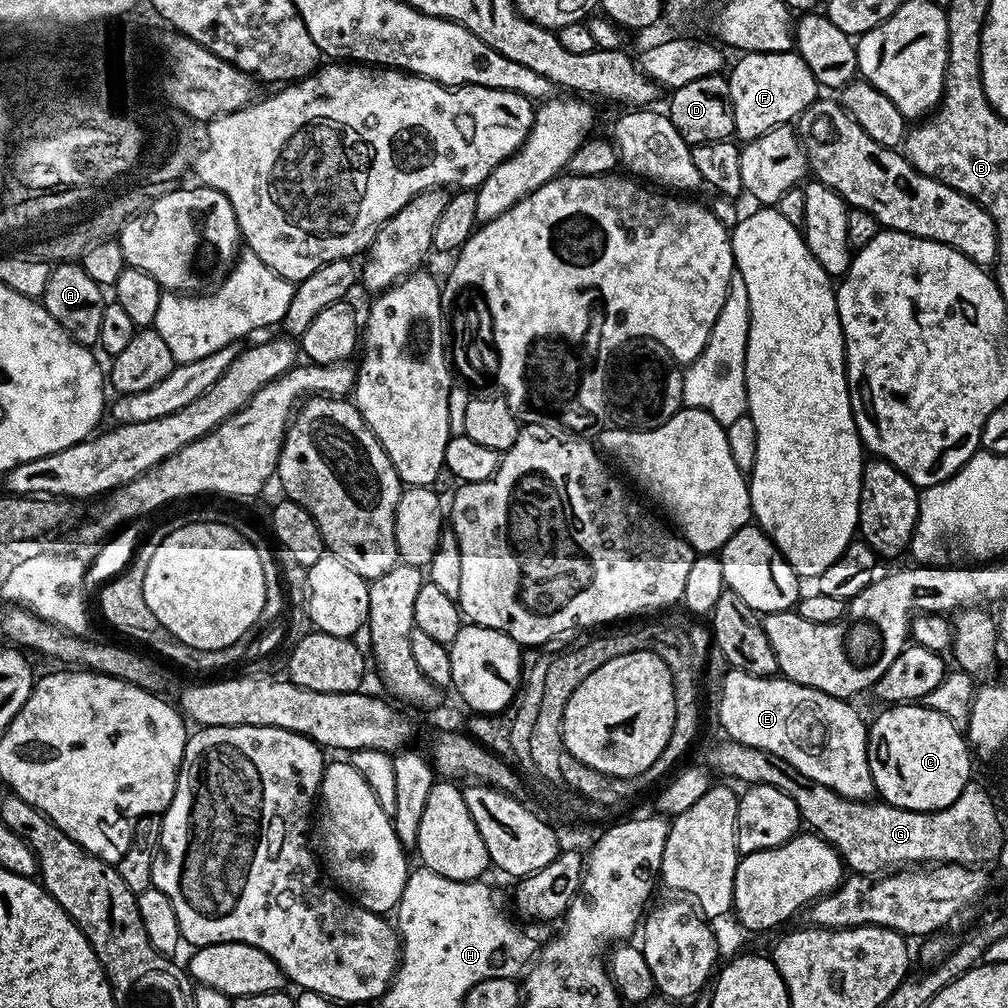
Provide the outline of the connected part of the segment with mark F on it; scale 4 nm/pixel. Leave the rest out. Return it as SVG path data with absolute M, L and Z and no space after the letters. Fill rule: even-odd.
M745 52L727 73L734 110L734 136L747 142L775 128L791 125L818 99L818 85L799 52Z

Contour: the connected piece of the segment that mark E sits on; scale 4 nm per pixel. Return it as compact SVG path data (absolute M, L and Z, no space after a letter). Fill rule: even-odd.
M733 668L726 671L728 672L720 686L718 720L729 739L754 746L755 749L769 750L778 758L785 759L806 777L829 786L843 797L851 800L869 800L873 797L875 784L873 775L870 774L868 756L869 727L867 721L864 722L859 712L850 705L853 703L781 676L758 676Z

